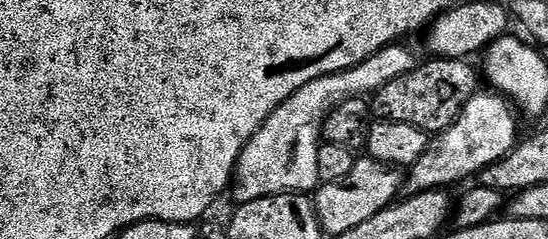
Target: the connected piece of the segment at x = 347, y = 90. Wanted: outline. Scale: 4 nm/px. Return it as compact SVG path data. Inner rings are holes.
M407 44L386 46L373 56L369 56L369 60L365 60L353 68L343 70L339 74L326 74L317 80L309 80L309 84L305 84L297 92L293 92L293 96L289 96L289 100L281 103L264 120L259 131L249 140L249 144L245 144L245 148L237 160L233 173L233 191L235 190L236 203L261 200L274 194L307 194L314 191L320 185L317 172L317 152L323 137L323 122L329 116L329 112L333 108L337 108L337 104L350 98L374 95L376 90L389 84L389 80L397 80L397 76L405 76L409 72L413 72L415 67L420 65L421 58L418 58L409 47L403 45Z

